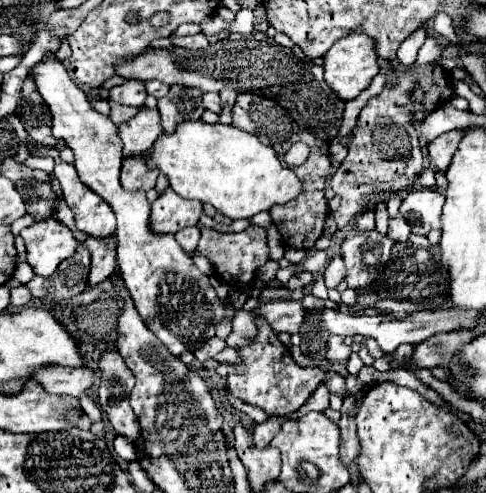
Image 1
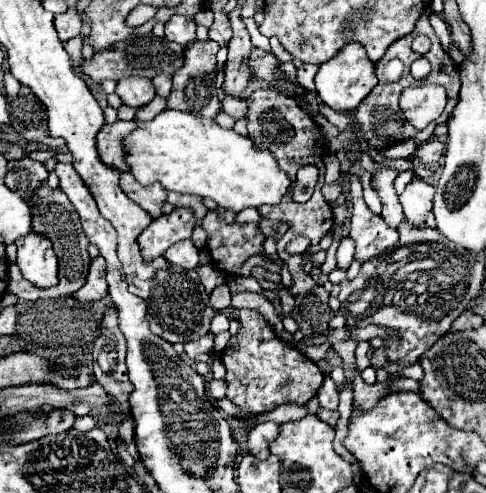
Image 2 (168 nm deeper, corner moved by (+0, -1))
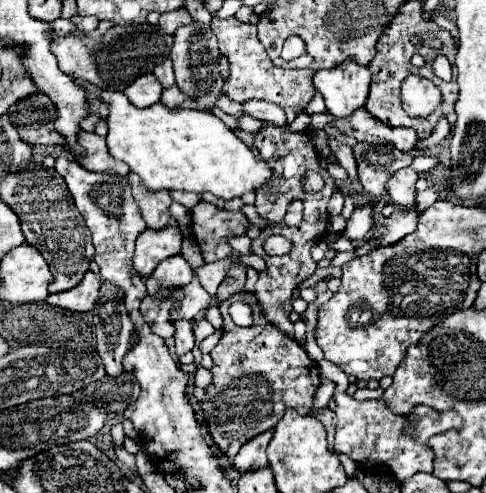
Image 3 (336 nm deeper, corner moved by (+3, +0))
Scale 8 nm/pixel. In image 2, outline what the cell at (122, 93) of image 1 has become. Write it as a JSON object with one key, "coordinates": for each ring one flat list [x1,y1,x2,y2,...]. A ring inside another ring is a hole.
{"coordinates":[[127,77,127,79,121,79,117,83,117,91,115,91,125,105,129,107,143,107,147,105,149,101,155,99,155,87,153,87,153,81,147,79,147,77]]}

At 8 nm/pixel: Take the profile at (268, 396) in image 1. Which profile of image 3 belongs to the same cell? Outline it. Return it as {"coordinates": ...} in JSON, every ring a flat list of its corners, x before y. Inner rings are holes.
{"coordinates":[[234,294,220,304,220,312,224,316,224,334,210,352,214,358,214,382,208,388,208,402,200,404,200,410,204,412,214,444,234,458,244,442,264,430,272,430,286,408,294,408,298,414,308,414,316,388,320,386,320,370,296,340,282,334,264,318,254,294],[236,296,252,306,254,324,248,328,236,326,228,314,228,306,236,302]]}

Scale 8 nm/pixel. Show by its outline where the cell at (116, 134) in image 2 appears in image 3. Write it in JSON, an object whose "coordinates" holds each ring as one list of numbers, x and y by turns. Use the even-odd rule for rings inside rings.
{"coordinates":[[80,132,78,142,86,150,86,154,76,156,76,160,86,170,90,170,90,172,110,172,110,174,120,174,120,176,126,176,130,172,130,168,124,162,120,162,120,160,116,160,108,154,108,146,106,146,104,136,98,136,96,132]]}

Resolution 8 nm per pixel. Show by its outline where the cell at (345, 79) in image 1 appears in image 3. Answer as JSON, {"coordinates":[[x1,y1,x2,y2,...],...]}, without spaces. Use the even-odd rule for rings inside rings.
{"coordinates":[[348,58,342,66,332,70,318,70,314,86,322,92,326,108,336,118,346,118,362,108,370,90,370,70]]}

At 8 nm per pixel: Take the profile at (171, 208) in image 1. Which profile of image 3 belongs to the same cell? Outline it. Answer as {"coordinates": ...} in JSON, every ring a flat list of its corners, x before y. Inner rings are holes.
{"coordinates":[[178,224,164,226,164,230,146,228,140,238,136,238,136,252,134,252,134,268,142,276,150,276,154,268,180,252,182,246,182,232]]}

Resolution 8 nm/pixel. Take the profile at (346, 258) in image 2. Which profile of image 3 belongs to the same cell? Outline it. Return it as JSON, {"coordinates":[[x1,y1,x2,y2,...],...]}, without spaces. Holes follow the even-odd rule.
{"coordinates":[[358,206,352,216,350,216,350,222,344,230,344,236,350,240,350,242,362,242,364,236,368,234,370,226,372,226,372,208,370,206]]}

